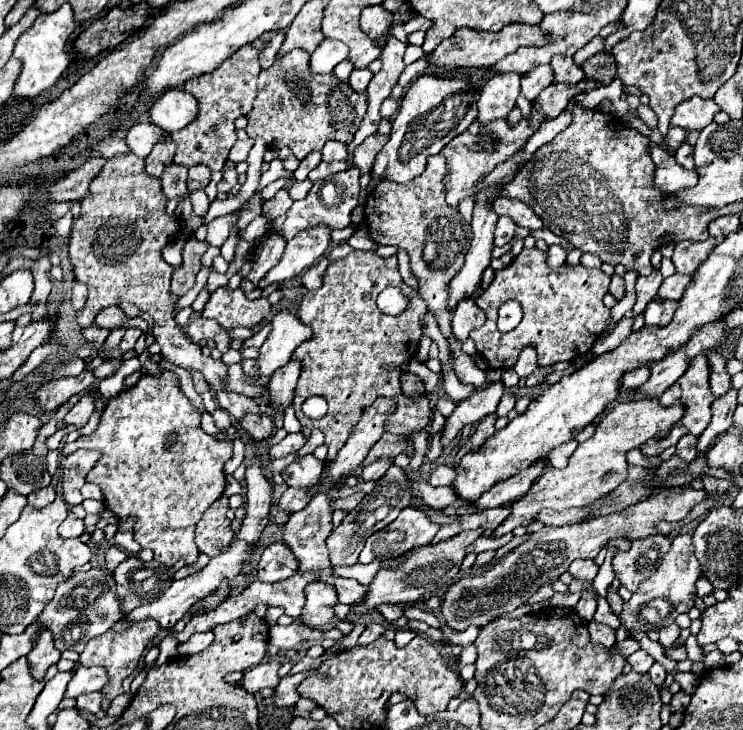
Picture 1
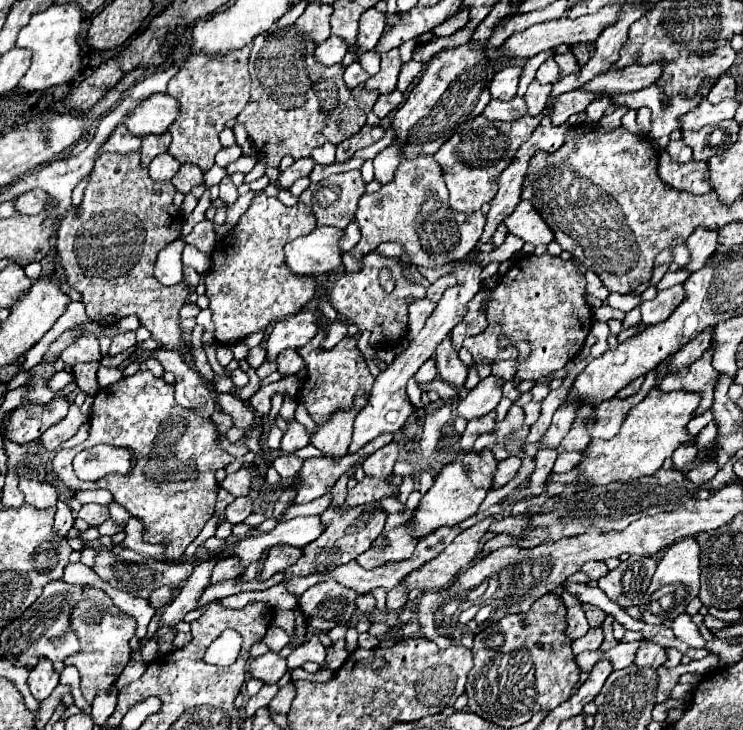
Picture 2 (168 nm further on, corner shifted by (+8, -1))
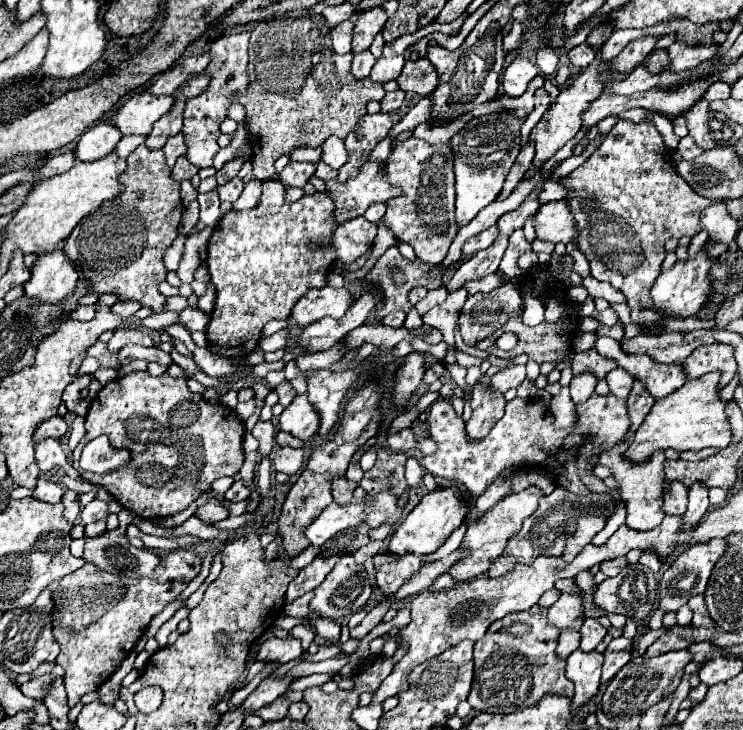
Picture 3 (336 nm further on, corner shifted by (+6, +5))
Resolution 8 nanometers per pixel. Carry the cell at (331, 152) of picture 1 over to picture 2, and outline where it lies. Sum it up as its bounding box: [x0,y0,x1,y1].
[312,143,336,165]

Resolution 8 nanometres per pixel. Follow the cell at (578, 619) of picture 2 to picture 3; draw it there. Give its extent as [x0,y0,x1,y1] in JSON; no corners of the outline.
[558,629,580,659]

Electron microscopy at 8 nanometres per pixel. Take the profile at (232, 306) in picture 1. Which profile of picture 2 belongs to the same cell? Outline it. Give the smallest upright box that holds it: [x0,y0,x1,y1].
[206,193,316,345]

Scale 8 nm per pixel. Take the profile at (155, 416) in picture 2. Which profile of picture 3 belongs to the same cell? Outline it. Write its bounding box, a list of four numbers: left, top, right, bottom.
[74,371,244,519]

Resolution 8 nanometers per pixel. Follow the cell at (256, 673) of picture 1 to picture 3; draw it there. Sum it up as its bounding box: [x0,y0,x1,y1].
[258,633,302,663]

